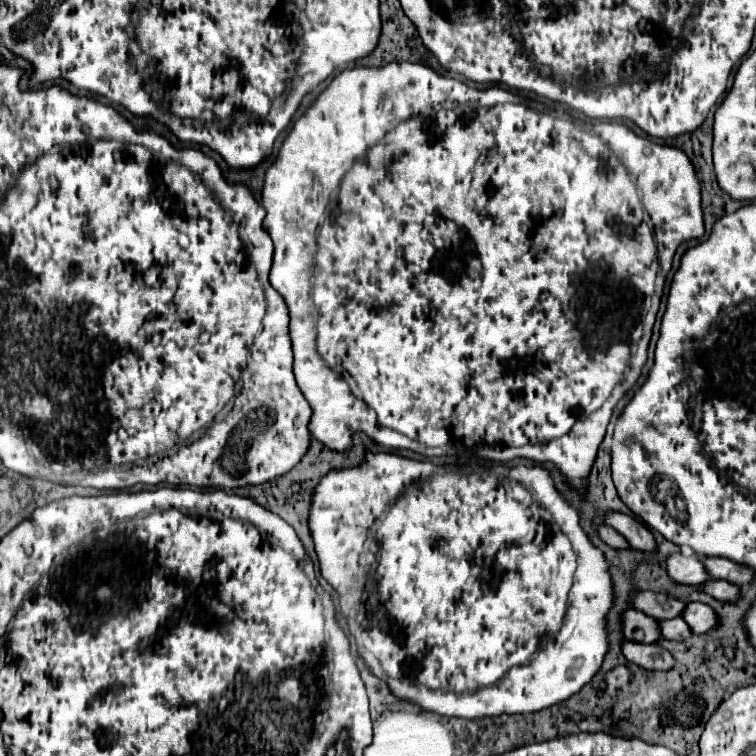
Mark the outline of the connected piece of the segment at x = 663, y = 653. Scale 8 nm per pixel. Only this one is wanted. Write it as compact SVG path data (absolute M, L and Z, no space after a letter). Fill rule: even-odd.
M625 642L623 654L629 662L647 668L647 670L669 670L675 668L675 658L659 644L635 644L635 642Z

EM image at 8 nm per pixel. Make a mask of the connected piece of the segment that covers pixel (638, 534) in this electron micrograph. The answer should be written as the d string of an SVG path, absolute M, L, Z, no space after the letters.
M613 512L613 514L605 516L605 524L613 526L619 534L623 534L627 538L627 542L631 544L631 548L641 550L641 552L655 552L657 550L657 542L653 538L653 534L643 524L633 520L631 516Z

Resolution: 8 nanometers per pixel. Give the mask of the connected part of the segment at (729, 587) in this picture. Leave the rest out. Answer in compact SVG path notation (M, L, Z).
M711 580L709 584L701 586L699 590L707 592L709 596L713 596L715 600L721 600L721 602L729 602L729 600L737 602L737 600L741 598L741 590L739 590L739 586L733 586L733 584L725 582L725 580Z

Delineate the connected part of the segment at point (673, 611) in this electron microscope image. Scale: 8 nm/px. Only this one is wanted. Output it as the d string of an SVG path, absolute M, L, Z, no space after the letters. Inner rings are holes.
M639 590L633 598L633 604L637 610L645 612L655 620L671 620L681 616L681 612L685 610L685 602L665 594L655 594L649 590Z

